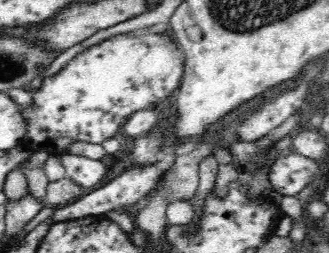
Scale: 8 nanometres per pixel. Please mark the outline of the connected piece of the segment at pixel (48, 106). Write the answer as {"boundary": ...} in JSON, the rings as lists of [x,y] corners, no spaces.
{"boundary":[[[162,33],[128,36],[116,34],[80,51],[57,74],[43,77],[29,89],[31,102],[24,105],[22,119],[26,132],[17,146],[30,152],[48,152],[49,155],[69,154],[69,147],[77,142],[102,144],[120,132],[123,124],[138,110],[155,106],[168,100],[181,85],[185,72],[185,55],[176,42]]]}

